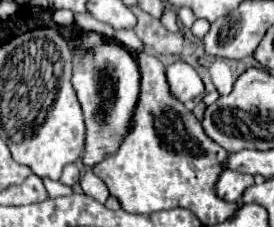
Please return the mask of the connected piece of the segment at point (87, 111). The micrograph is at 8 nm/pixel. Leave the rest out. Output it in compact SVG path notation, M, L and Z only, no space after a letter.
M88 32L86 36L70 42L74 52L74 76L72 84L78 92L86 120L86 148L82 160L86 166L98 164L106 154L118 150L120 142L128 134L130 118L138 102L140 92L140 72L136 58L122 48L118 42L106 40L98 32Z

